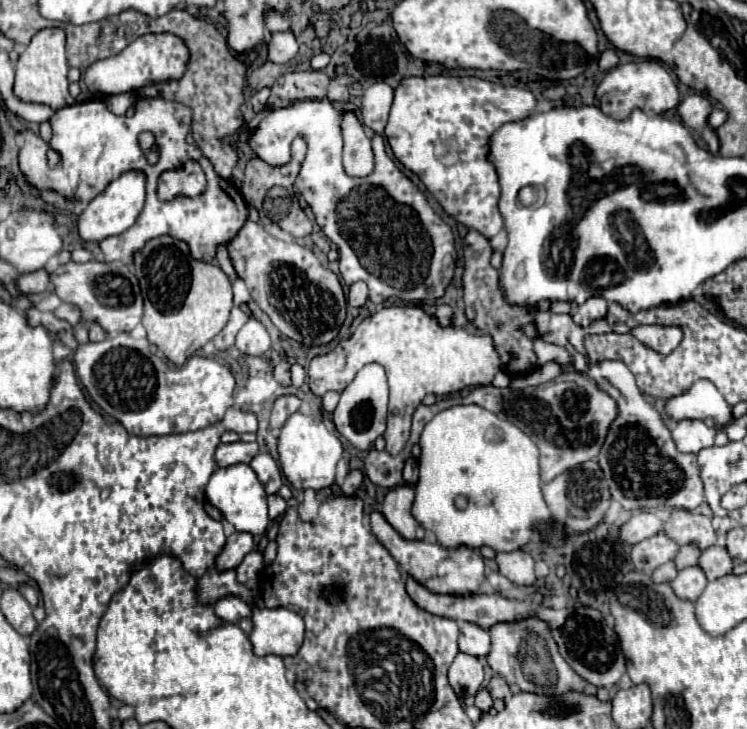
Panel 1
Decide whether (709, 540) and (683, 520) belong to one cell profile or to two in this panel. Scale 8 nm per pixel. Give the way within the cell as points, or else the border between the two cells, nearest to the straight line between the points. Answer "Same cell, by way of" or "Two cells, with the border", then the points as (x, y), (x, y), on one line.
Same cell, by way of (695, 530)

